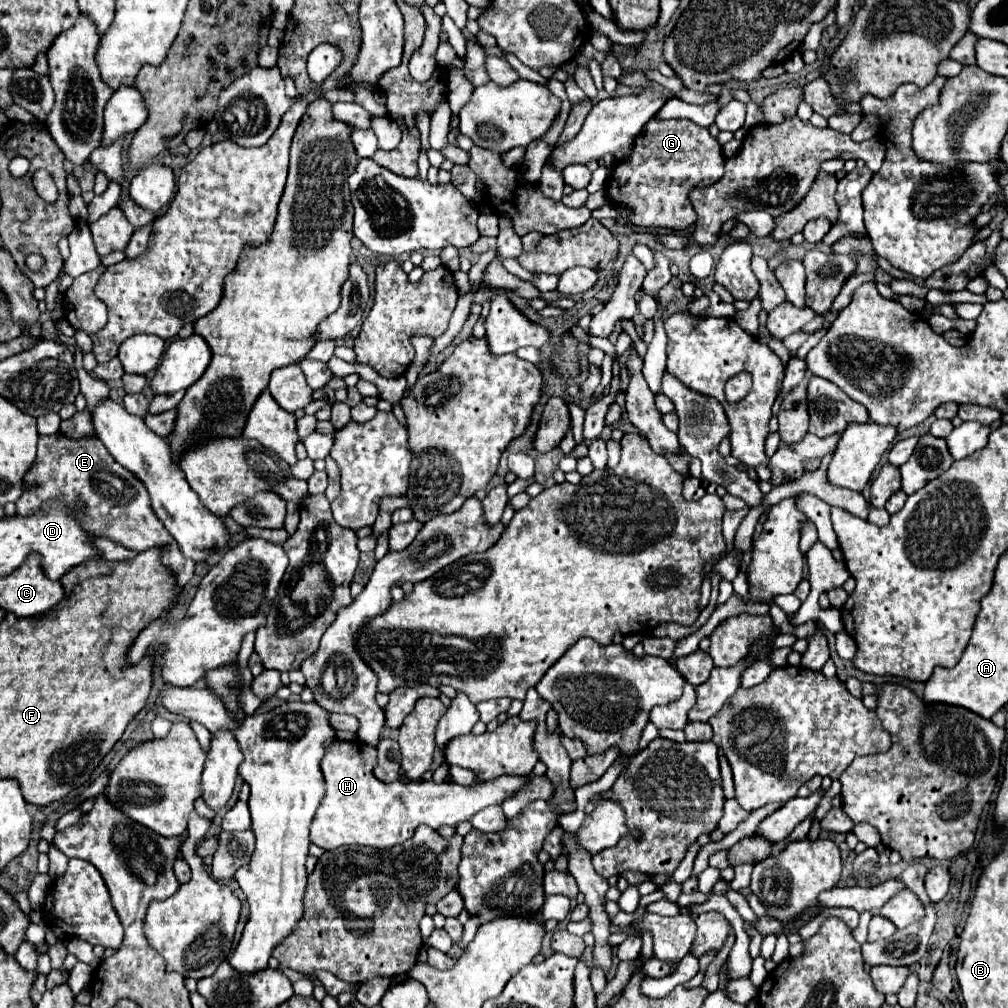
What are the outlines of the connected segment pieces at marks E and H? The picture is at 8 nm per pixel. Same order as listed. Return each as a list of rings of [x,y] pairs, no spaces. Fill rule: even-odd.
[[[63,434],[41,436],[37,448],[37,460],[31,466],[31,470],[25,474],[25,482],[29,484],[29,490],[25,490],[23,496],[15,502],[17,514],[29,516],[31,512],[37,512],[39,506],[51,498],[65,500],[67,504],[73,504],[75,500],[81,498],[85,502],[85,510],[79,512],[79,520],[85,524],[85,528],[101,536],[107,536],[137,552],[159,548],[163,550],[161,552],[163,564],[175,576],[177,586],[183,590],[185,584],[191,580],[195,572],[195,562],[181,554],[173,536],[153,514],[149,494],[143,482],[137,480],[127,468],[117,464],[113,456],[109,456],[109,450],[105,448],[105,444],[101,444],[101,440],[97,438],[71,440],[65,438]],[[31,482],[39,482],[39,484],[31,486]]]
[[[335,740],[333,744],[329,744],[321,760],[321,772],[325,776],[325,798],[321,800],[317,818],[313,818],[311,824],[313,844],[323,850],[335,850],[349,844],[371,846],[379,850],[393,848],[395,844],[403,844],[405,840],[409,840],[415,828],[421,824],[427,824],[435,830],[443,824],[455,826],[491,804],[501,804],[527,782],[527,776],[499,776],[491,782],[477,782],[471,788],[459,786],[455,782],[435,784],[433,780],[411,780],[411,784],[383,784],[373,774],[375,760],[377,748],[369,744],[361,746],[361,740]]]

